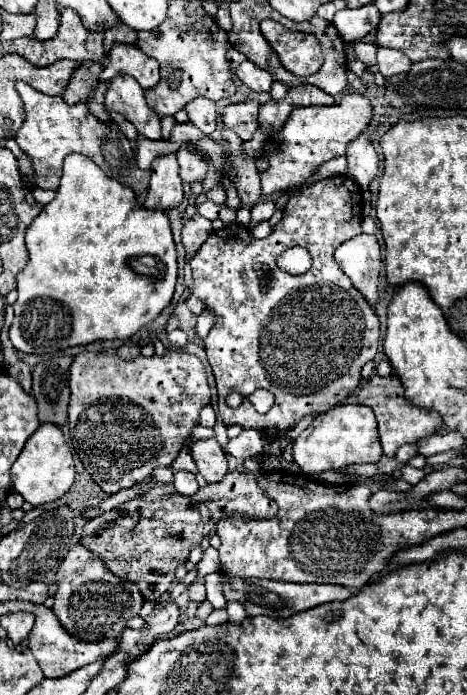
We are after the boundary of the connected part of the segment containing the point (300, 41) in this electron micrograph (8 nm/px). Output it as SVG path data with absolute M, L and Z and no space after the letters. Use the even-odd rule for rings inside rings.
M263 20L261 34L269 46L273 46L275 54L281 58L281 64L285 64L291 74L309 76L321 70L323 50L317 38L311 34L289 30L275 20Z

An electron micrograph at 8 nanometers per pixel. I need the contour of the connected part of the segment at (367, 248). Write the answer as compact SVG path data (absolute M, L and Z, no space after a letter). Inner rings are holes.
M359 234L343 242L335 250L335 260L341 270L351 278L353 286L365 294L367 302L375 306L377 302L377 280L381 270L379 242L373 234Z

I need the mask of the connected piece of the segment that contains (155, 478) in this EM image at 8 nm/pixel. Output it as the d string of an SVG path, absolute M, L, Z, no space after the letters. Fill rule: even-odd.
M165 466L165 468L157 468L157 470L151 474L151 482L155 482L157 486L169 484L171 480L173 480L173 470L171 470L171 466Z

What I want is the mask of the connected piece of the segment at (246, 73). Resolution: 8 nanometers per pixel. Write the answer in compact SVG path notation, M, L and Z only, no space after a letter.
M249 60L241 62L239 68L235 70L235 74L237 74L237 78L239 78L245 86L249 86L249 88L255 90L255 92L267 92L267 90L271 88L271 84L273 84L271 74L265 72L265 70L261 70L261 68L257 68L257 66L255 66L253 62L249 62Z

